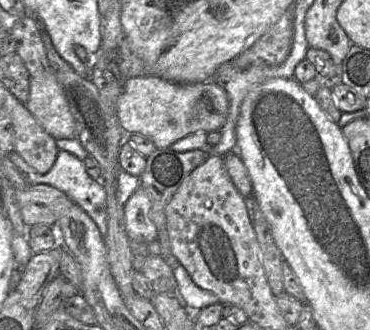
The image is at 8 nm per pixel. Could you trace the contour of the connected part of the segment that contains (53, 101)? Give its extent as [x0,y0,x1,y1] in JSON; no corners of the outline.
[26,71,77,140]

